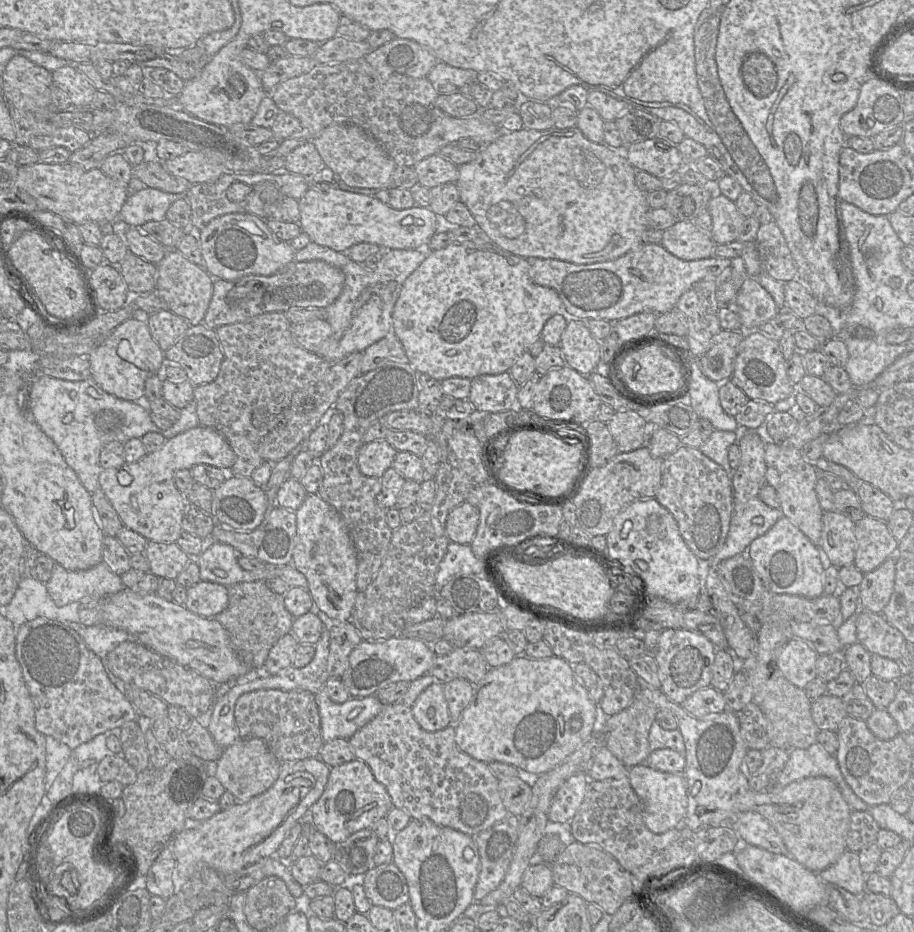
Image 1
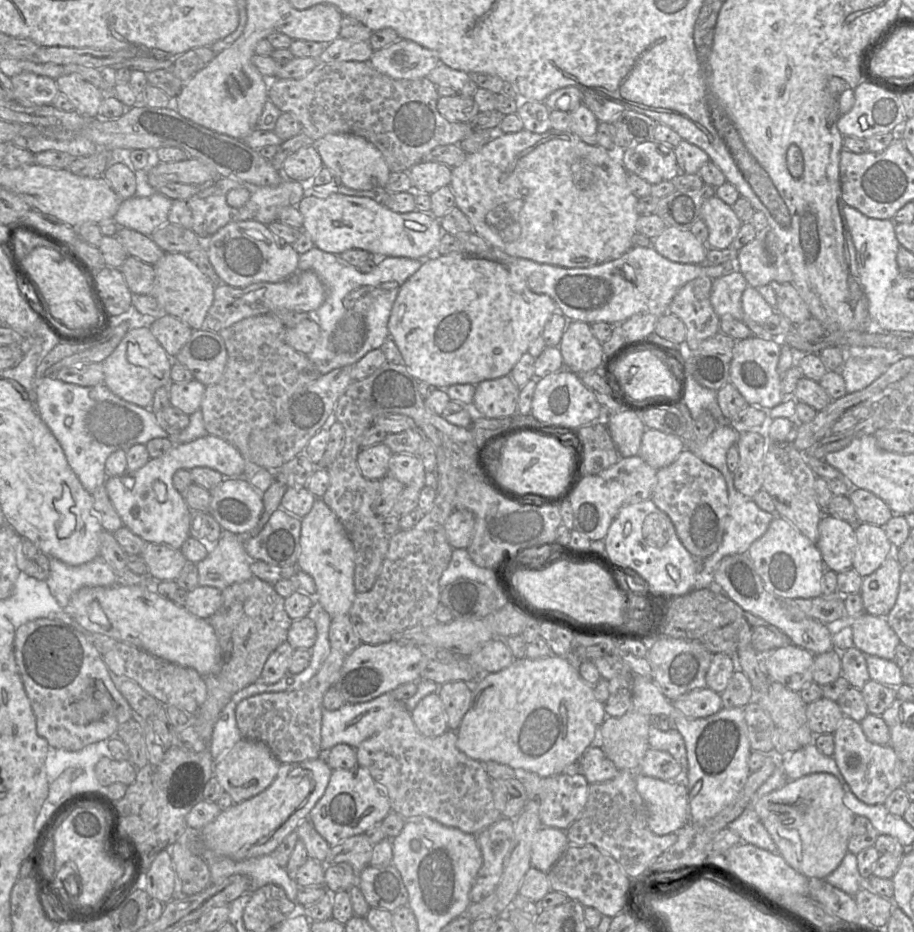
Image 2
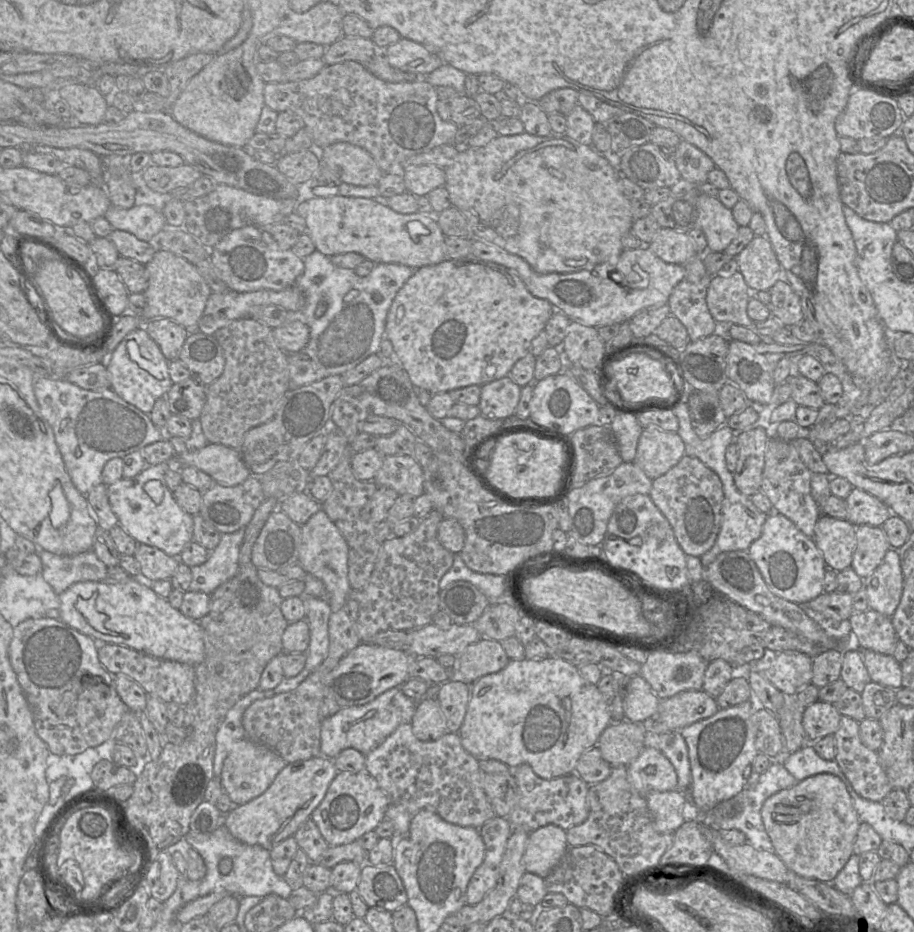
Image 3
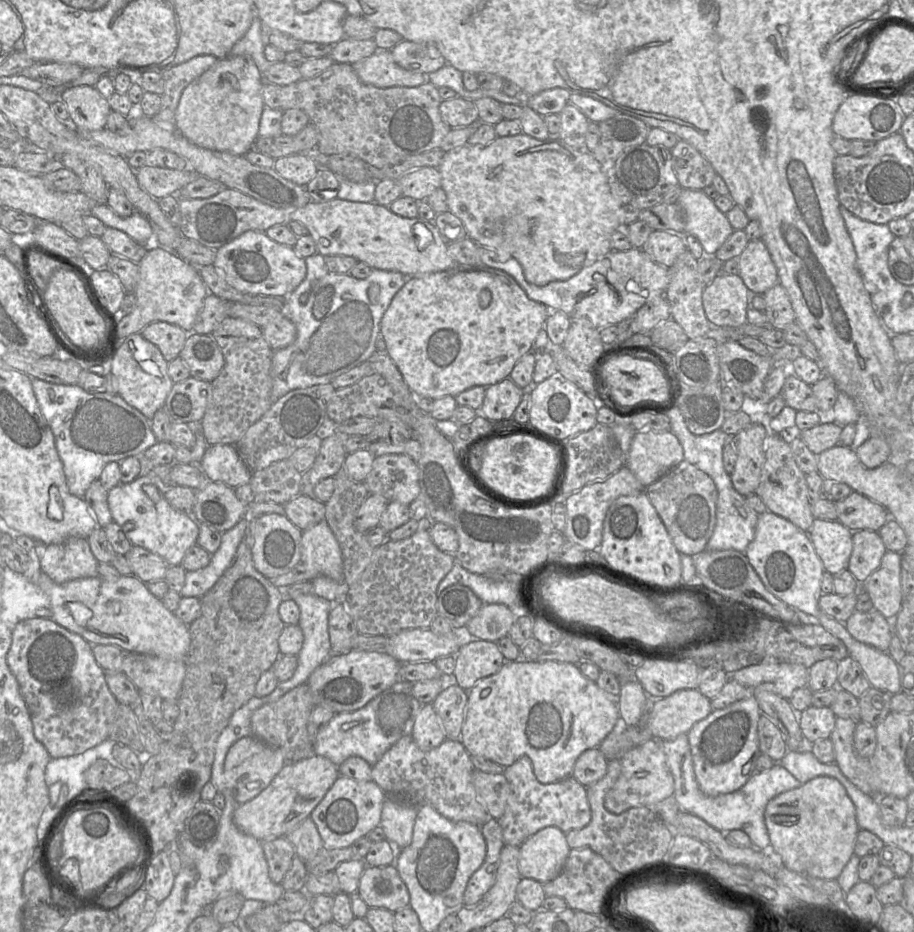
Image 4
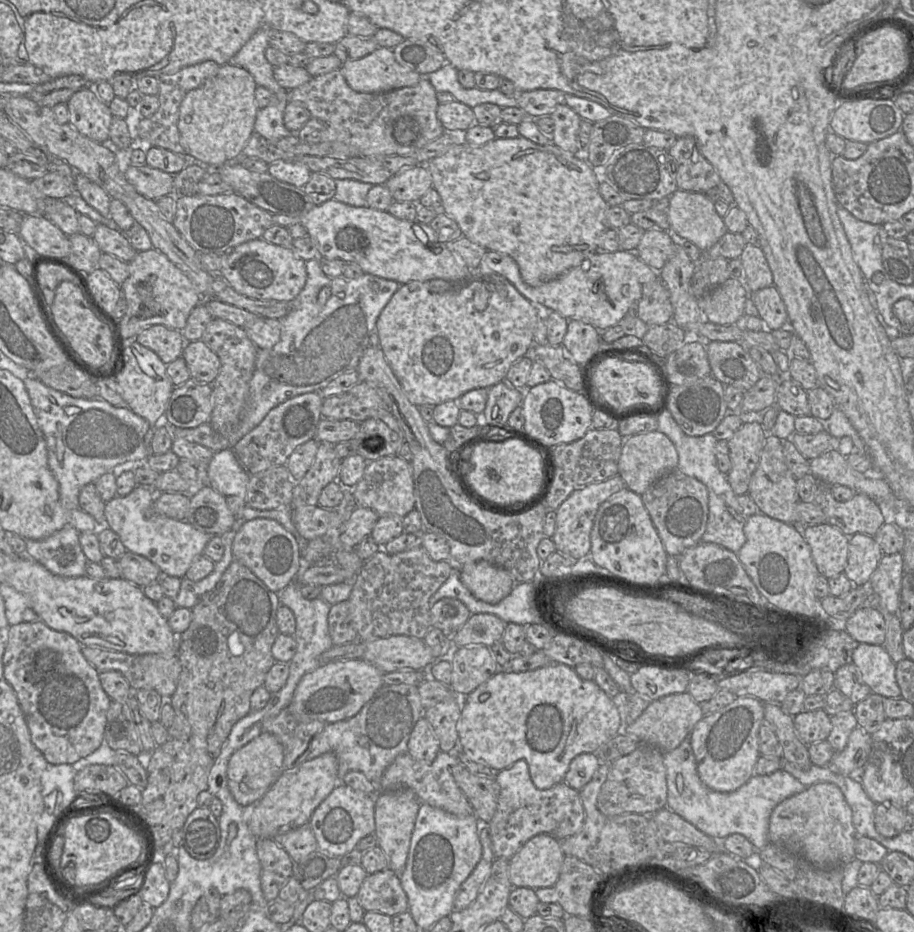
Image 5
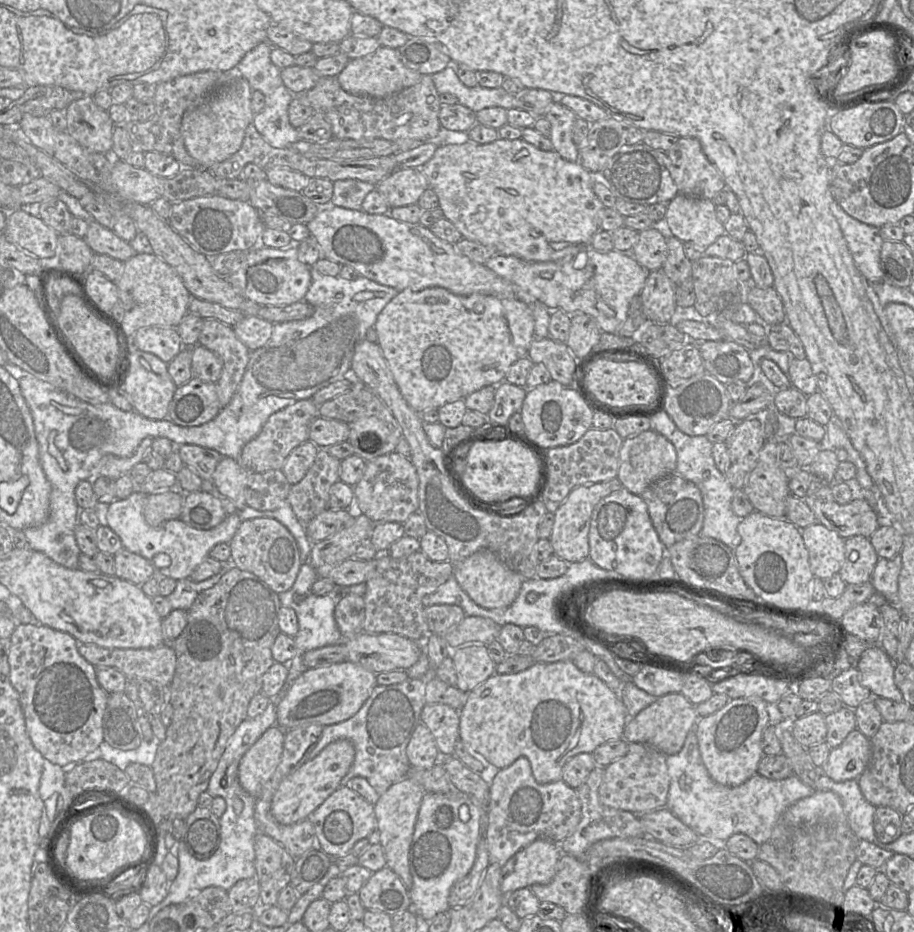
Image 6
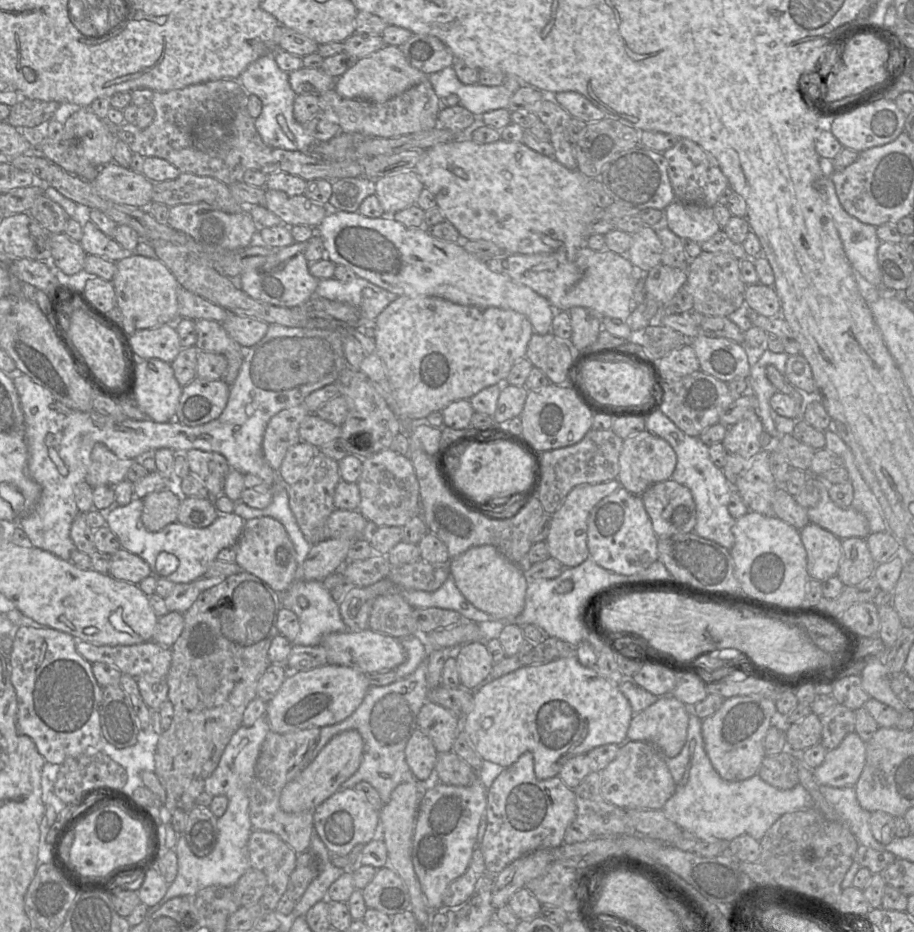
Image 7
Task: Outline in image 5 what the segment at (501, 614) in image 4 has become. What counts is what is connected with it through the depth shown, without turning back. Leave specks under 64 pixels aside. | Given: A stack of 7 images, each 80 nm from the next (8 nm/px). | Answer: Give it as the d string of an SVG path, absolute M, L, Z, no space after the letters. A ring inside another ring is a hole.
M490 613L471 614L468 620L452 635L454 647L484 644L490 647L500 641L507 623Z

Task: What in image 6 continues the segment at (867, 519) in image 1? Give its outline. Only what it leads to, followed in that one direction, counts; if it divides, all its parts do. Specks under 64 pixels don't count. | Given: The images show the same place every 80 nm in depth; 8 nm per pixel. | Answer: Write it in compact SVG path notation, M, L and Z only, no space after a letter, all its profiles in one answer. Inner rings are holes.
M853 536L845 540L845 556L839 575L847 585L860 585L870 581L879 560L870 539Z

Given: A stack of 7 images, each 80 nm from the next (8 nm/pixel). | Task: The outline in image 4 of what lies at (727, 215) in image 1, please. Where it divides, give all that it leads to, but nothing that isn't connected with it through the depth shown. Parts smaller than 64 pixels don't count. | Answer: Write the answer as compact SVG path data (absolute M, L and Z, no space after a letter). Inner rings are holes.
M683 189L675 203L679 203L686 213L685 233L695 236L700 241L706 256L714 256L734 231L726 214L721 212L715 201L702 190Z

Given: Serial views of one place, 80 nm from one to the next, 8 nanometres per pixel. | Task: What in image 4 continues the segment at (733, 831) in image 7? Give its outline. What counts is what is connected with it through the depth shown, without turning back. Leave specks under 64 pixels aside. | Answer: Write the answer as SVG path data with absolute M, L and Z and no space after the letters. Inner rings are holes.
M682 733L672 740L663 740L661 746L674 779L673 795L680 810L700 817L721 832L743 830L751 839L753 847L761 851L771 850L771 842L764 821L765 807L777 795L801 785L787 769L775 763L768 770L754 773L741 788L734 792L708 796L700 790L697 783L687 733Z

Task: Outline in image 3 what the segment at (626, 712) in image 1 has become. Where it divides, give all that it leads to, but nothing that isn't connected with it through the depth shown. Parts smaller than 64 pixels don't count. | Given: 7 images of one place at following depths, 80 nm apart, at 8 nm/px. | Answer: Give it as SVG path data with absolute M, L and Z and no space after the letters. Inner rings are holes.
M612 721L600 735L596 746L612 768L628 766L645 747L645 734L643 722Z

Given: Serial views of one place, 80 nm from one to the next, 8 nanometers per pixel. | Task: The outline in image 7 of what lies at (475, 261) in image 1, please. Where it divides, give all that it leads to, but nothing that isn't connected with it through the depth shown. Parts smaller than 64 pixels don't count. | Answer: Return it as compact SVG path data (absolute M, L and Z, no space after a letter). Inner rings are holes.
M408 296L397 297L377 316L373 322L373 327L375 330L374 341L376 351L385 365L391 389L400 408L400 414L417 422L424 421L431 412L441 411L452 402L472 398L486 387L491 385L503 385L513 365L520 359L526 357L528 343L533 333L535 333L529 319L516 311L497 307L477 308L475 306L464 306L433 296L416 298Z

